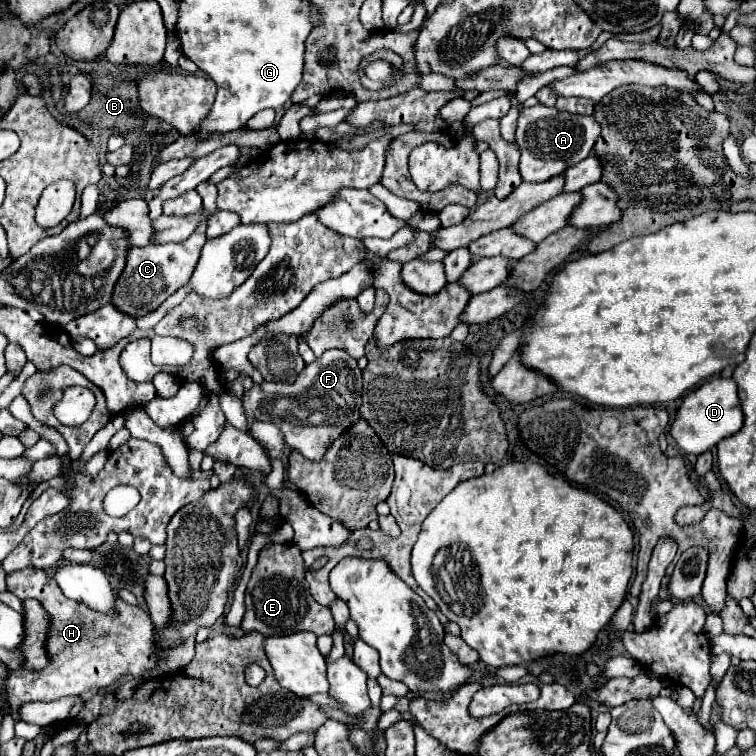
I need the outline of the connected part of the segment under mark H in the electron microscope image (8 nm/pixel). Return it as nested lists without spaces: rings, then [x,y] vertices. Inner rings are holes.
[[[31,567],[31,569],[21,569],[21,571],[9,573],[7,575],[7,589],[13,595],[17,595],[21,601],[25,601],[27,597],[37,599],[51,617],[49,631],[47,631],[47,641],[45,641],[49,665],[41,671],[25,671],[25,669],[9,671],[7,693],[9,693],[11,711],[13,711],[15,717],[19,717],[19,707],[23,703],[55,701],[55,699],[61,699],[65,695],[79,695],[79,693],[89,691],[89,689],[103,689],[103,687],[109,687],[111,683],[115,683],[117,679],[125,677],[127,673],[133,675],[133,677],[141,677],[147,669],[153,669],[159,659],[163,659],[163,655],[153,655],[153,623],[151,623],[147,611],[143,611],[141,607],[127,605],[117,595],[115,595],[115,607],[113,607],[113,619],[111,619],[109,615],[103,615],[95,609],[89,611],[89,607],[79,603],[79,601],[67,599],[61,593],[61,589],[53,583],[53,579],[47,575],[45,569],[33,569]]]

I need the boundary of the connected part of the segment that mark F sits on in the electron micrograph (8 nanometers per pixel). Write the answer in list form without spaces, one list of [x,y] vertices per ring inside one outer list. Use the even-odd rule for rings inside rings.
[[[329,349],[311,365],[305,365],[295,383],[253,385],[241,401],[249,423],[253,419],[265,419],[277,425],[291,449],[299,451],[305,459],[321,461],[331,443],[361,419],[361,385],[361,369],[357,367],[357,361],[351,355],[345,355],[345,351]],[[313,413],[323,419],[321,425],[309,423]]]

